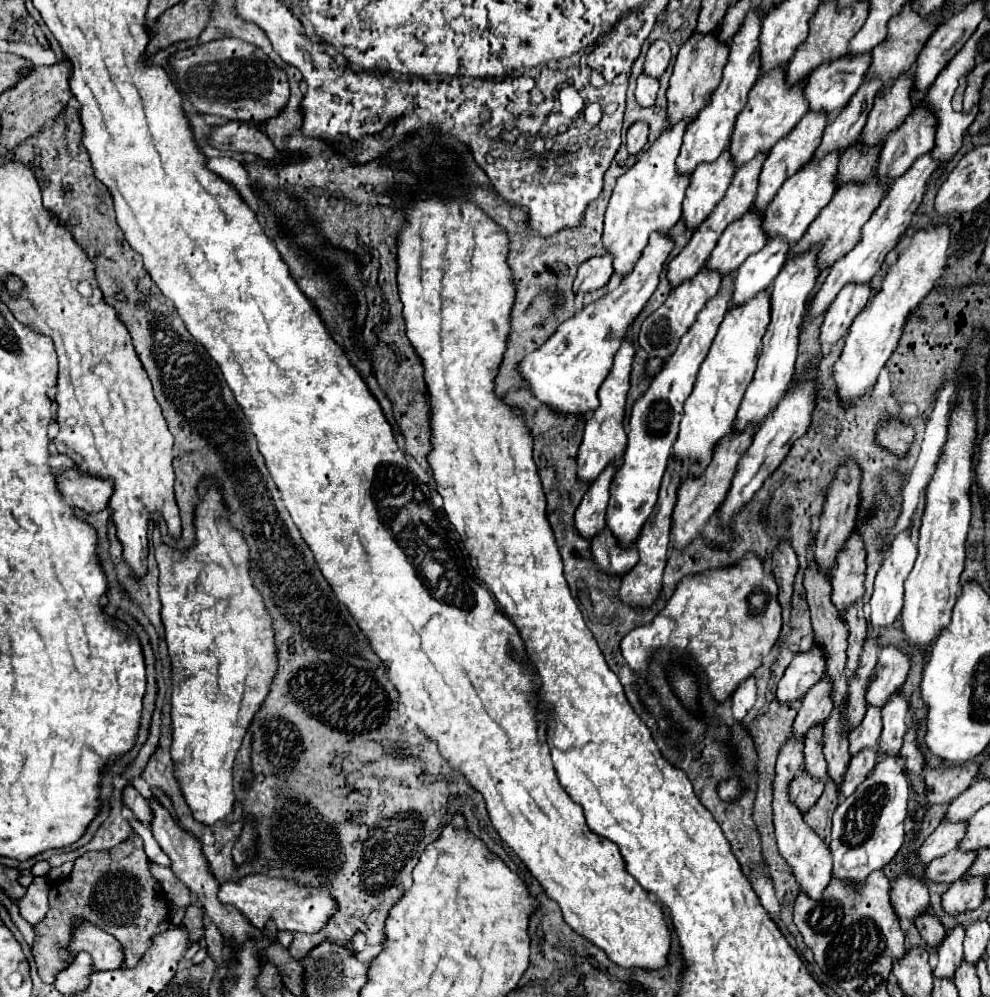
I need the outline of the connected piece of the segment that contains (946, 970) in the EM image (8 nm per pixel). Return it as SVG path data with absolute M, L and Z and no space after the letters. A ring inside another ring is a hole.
M960 925L954 927L952 933L946 935L942 945L938 947L938 965L934 969L934 979L950 979L954 981L954 973L958 963L962 963L962 943L964 943L964 929Z

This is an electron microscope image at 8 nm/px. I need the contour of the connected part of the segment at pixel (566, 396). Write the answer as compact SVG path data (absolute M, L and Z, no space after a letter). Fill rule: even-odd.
M652 233L646 251L634 265L634 271L622 279L618 289L584 307L580 315L564 321L542 347L522 359L518 371L528 381L532 395L540 403L544 403L560 417L574 415L578 419L586 417L586 413L598 407L598 389L612 371L614 355L620 349L628 327L644 309L650 295L656 291L658 277L670 249L672 241L666 235Z

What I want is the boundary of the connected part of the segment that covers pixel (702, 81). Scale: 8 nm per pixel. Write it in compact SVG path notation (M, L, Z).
M716 33L710 35L692 35L682 47L674 63L674 73L670 77L670 87L666 91L668 99L668 125L676 125L678 121L690 123L702 107L706 107L706 101L710 101L710 93L718 87L718 81L722 77L722 69L728 59L728 45L720 43L716 39Z

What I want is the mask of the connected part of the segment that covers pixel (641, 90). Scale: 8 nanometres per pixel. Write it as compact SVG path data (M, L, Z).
M640 75L638 77L638 85L636 85L636 101L642 105L642 107L650 107L654 105L656 101L656 93L658 93L658 79L652 79L648 75Z

